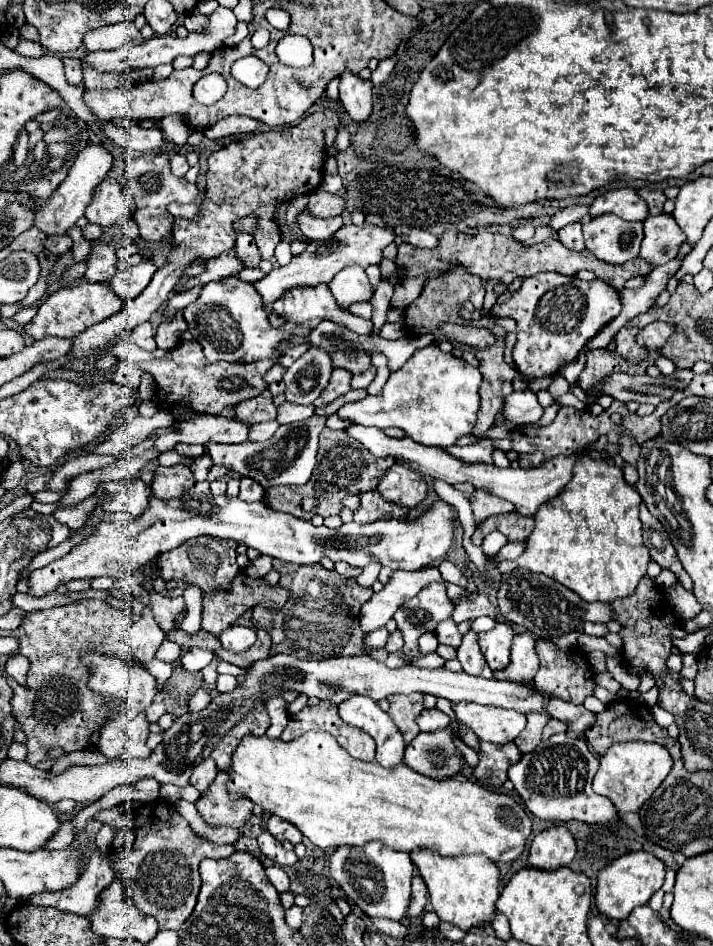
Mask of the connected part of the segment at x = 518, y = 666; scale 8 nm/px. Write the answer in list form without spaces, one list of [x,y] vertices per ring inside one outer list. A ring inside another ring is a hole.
[[[531,632],[515,634],[511,646],[511,662],[505,670],[495,672],[497,680],[511,680],[511,682],[531,682],[537,674],[539,658],[535,652],[535,636]]]

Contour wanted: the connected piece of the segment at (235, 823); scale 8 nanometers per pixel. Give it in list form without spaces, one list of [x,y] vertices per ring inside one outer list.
[[[219,772],[215,782],[209,786],[207,792],[201,794],[195,806],[209,826],[231,826],[239,830],[251,818],[253,802],[247,798],[227,798],[227,780],[229,774]]]

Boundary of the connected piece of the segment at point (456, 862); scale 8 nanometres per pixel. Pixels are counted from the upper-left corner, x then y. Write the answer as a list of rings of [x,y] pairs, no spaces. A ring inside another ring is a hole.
[[[413,850],[411,860],[417,866],[429,890],[429,900],[439,920],[451,922],[463,930],[475,924],[489,924],[499,898],[499,868],[483,854],[441,856],[437,850]]]

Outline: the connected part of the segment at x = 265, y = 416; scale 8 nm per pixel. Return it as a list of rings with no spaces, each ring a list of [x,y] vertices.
[[[265,390],[263,394],[237,404],[237,420],[243,424],[257,424],[257,422],[269,422],[275,420],[277,408],[271,400],[271,392]]]

